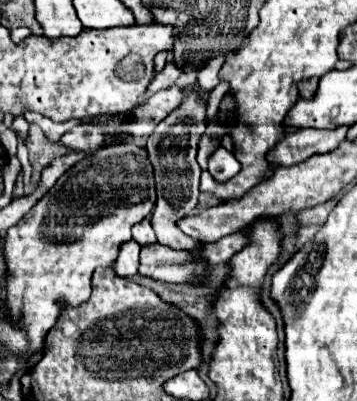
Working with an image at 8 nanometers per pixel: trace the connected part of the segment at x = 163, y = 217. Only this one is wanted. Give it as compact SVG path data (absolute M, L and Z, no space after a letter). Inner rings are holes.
M194 85L186 87L186 99L184 103L172 111L164 121L160 121L154 129L152 135L148 135L148 159L154 167L154 179L156 179L156 193L158 193L158 203L154 209L154 231L158 235L158 243L168 245L176 251L188 251L192 257L202 259L208 267L220 265L228 261L236 251L240 251L248 241L242 233L232 233L224 239L220 239L216 244L202 245L190 237L186 237L174 223L194 209L198 203L198 181L200 181L200 165L196 163L196 147L198 139L204 133L204 117L206 117L206 103L200 105L192 97Z

